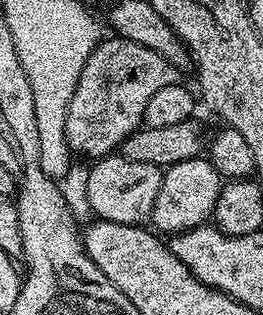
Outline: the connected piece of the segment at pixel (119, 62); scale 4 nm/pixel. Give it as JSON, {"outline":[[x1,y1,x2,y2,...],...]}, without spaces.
{"outline":[[122,38,100,39,79,75,65,122,72,153,90,158,112,155,143,124,149,98,163,86,176,83,177,72,169,61,137,42]]}

